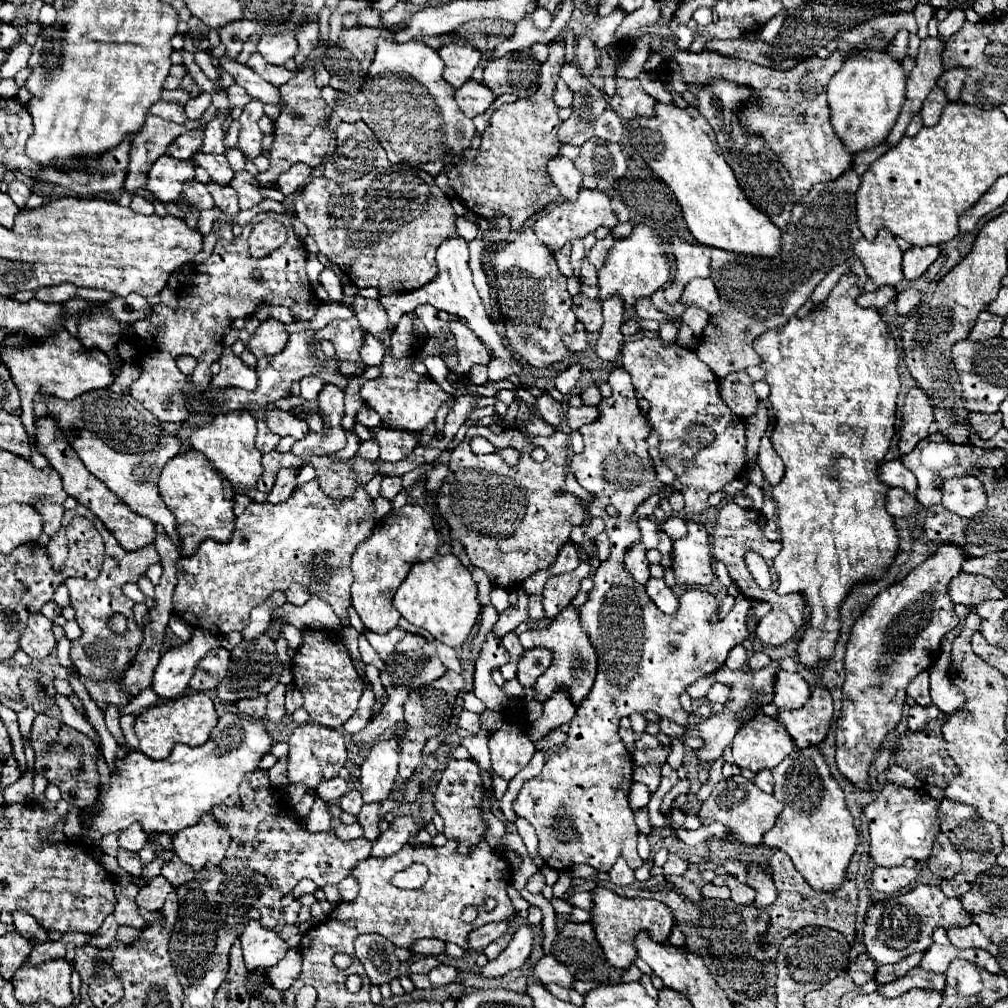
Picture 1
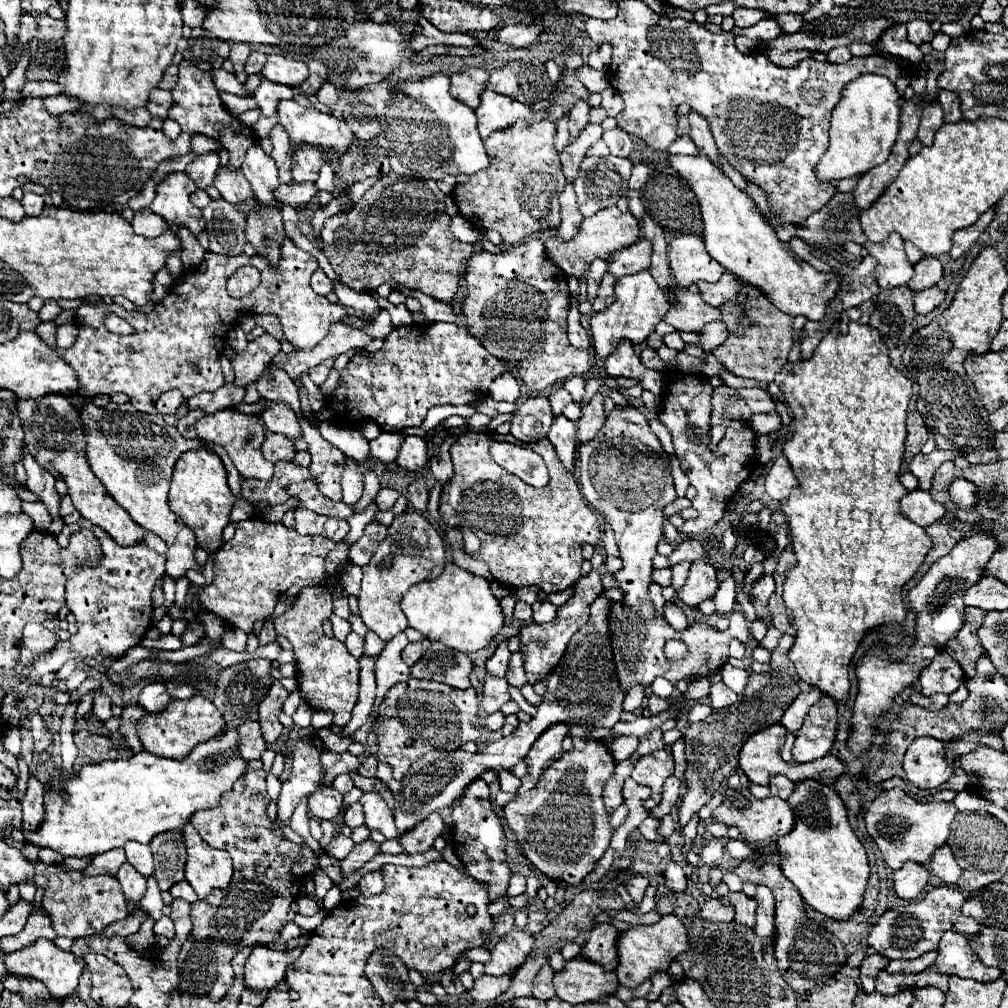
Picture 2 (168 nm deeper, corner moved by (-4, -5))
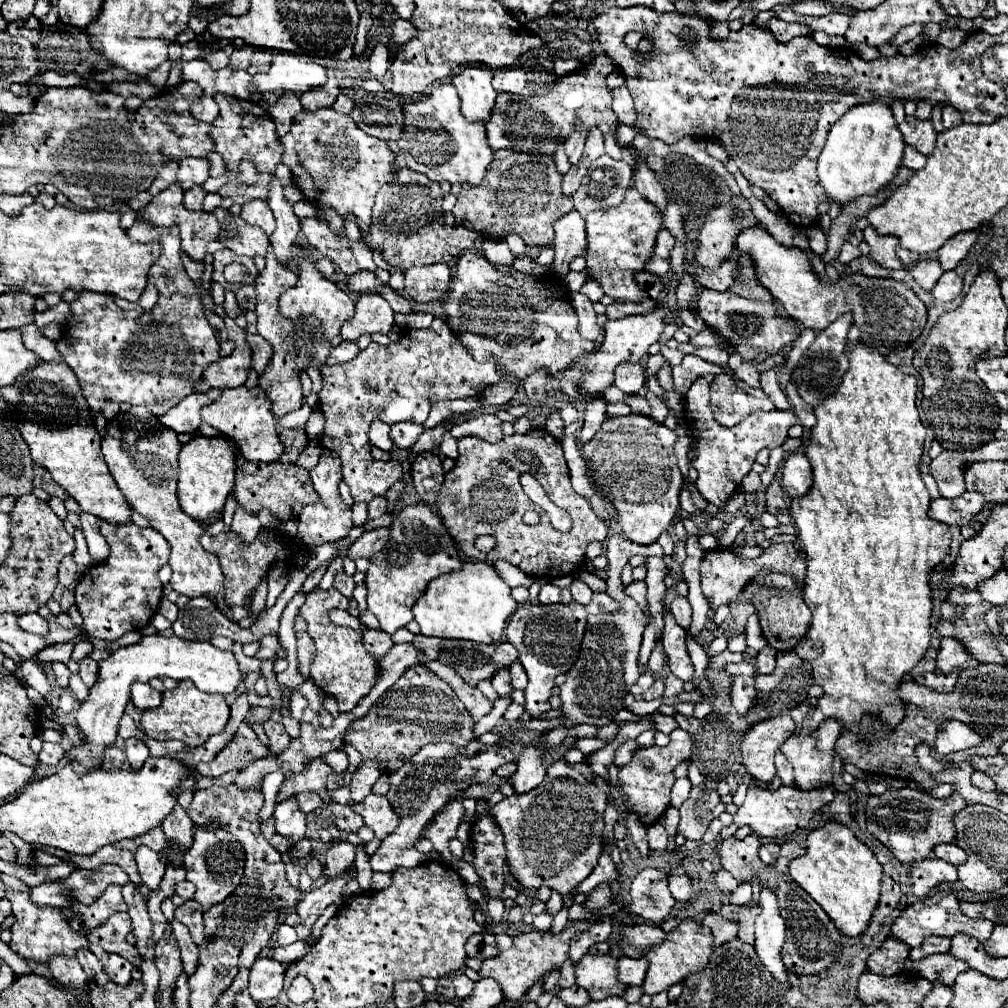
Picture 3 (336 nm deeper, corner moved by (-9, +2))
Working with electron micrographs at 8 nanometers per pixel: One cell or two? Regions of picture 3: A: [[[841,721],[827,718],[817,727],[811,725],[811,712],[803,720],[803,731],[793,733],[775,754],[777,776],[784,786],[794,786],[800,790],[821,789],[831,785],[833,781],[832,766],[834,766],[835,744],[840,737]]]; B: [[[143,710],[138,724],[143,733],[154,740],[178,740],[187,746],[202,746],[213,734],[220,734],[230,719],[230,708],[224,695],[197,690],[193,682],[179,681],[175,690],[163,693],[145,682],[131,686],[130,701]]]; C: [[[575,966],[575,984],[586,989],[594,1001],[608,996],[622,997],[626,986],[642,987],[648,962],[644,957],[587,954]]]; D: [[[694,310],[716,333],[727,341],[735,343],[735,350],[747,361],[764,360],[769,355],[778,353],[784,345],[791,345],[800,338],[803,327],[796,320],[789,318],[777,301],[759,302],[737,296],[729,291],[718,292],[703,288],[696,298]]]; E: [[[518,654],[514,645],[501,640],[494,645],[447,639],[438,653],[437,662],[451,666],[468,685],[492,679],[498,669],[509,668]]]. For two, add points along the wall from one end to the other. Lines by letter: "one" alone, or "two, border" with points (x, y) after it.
A: two, border (779, 751), (792, 766), (792, 777), (797, 786)
B: two, border (163, 693), (159, 705), (149, 707), (143, 711)
C: two, border (616, 958), (616, 976), (624, 987)
D: one
E: one

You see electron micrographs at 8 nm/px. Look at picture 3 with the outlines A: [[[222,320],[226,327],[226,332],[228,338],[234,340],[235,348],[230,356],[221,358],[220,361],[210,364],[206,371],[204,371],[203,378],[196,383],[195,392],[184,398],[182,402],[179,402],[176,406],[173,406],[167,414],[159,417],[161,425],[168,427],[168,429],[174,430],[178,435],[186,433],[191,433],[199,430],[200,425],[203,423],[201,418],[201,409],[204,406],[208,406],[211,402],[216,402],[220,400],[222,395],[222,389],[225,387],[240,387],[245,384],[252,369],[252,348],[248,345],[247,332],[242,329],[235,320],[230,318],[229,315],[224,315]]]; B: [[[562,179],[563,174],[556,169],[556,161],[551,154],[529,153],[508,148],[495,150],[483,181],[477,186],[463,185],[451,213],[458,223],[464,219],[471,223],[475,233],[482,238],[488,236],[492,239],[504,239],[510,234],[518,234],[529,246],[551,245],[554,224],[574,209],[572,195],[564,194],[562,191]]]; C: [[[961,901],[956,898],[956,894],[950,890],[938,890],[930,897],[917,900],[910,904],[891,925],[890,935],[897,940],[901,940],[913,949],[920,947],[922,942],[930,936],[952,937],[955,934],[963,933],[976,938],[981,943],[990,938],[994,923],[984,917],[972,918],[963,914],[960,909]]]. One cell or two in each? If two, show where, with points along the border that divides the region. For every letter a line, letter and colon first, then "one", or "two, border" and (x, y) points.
A: two, border (221, 389), (212, 387), (195, 392)
B: one
C: one

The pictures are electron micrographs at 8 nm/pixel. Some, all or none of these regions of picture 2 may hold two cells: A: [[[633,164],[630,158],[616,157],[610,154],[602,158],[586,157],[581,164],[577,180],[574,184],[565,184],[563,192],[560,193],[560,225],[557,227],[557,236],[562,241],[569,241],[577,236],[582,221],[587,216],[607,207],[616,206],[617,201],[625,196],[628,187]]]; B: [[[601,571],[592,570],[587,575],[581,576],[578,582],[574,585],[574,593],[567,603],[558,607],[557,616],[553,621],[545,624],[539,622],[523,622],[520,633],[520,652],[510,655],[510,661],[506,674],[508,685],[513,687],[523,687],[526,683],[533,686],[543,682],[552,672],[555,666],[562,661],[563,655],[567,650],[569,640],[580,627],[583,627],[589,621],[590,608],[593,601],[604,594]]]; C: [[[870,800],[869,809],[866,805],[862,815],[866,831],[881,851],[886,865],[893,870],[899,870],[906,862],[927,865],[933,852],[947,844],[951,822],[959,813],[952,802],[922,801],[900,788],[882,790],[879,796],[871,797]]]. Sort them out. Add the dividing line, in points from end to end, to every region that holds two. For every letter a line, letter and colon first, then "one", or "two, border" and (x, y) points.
A: two, border (574, 184), (573, 190), (576, 204), (584, 217)
B: two, border (520, 651), (523, 673), (527, 682)
C: one

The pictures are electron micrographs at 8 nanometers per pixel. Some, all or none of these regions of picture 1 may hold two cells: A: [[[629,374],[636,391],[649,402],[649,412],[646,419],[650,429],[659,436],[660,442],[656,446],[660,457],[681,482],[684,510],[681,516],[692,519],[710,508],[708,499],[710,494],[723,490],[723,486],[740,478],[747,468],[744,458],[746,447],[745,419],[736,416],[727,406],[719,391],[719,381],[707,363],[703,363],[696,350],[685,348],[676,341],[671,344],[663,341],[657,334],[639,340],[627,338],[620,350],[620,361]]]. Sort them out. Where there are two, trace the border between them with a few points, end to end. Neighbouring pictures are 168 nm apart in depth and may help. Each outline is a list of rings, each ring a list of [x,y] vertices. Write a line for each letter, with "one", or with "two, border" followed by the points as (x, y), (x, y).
A: one

